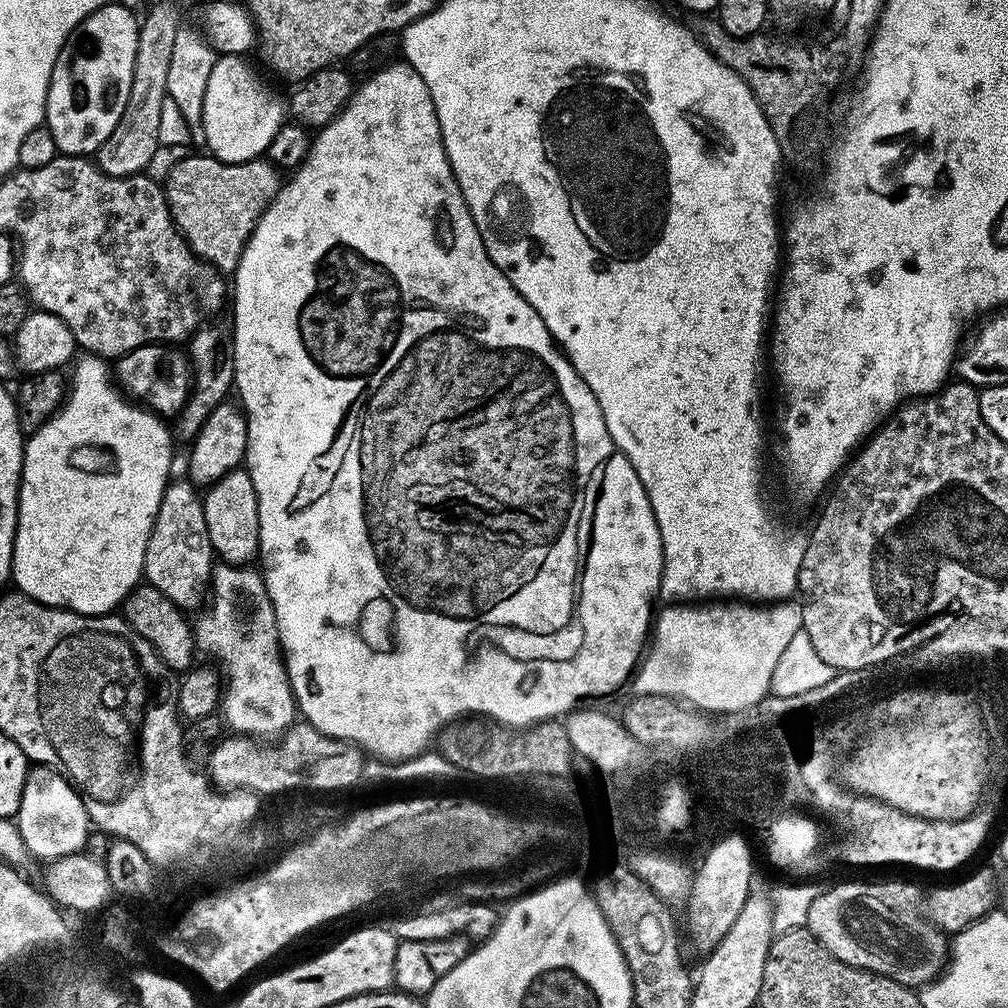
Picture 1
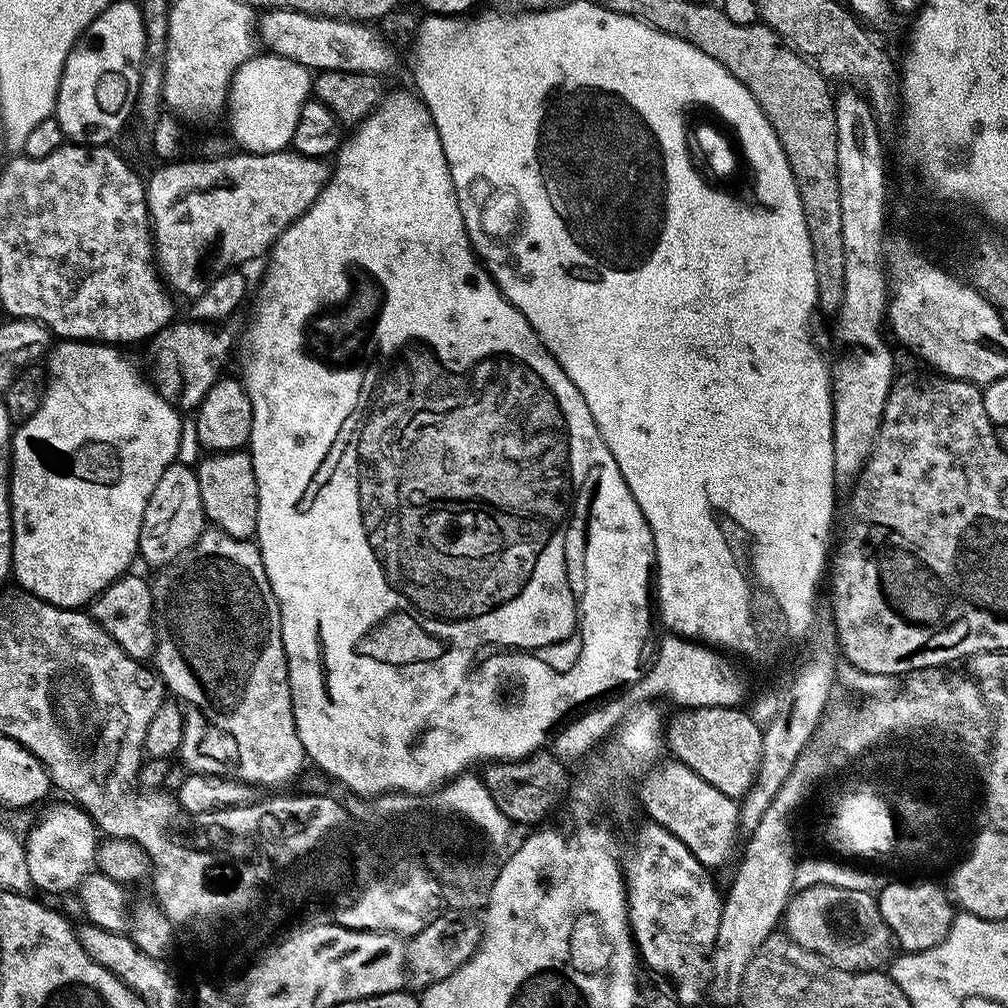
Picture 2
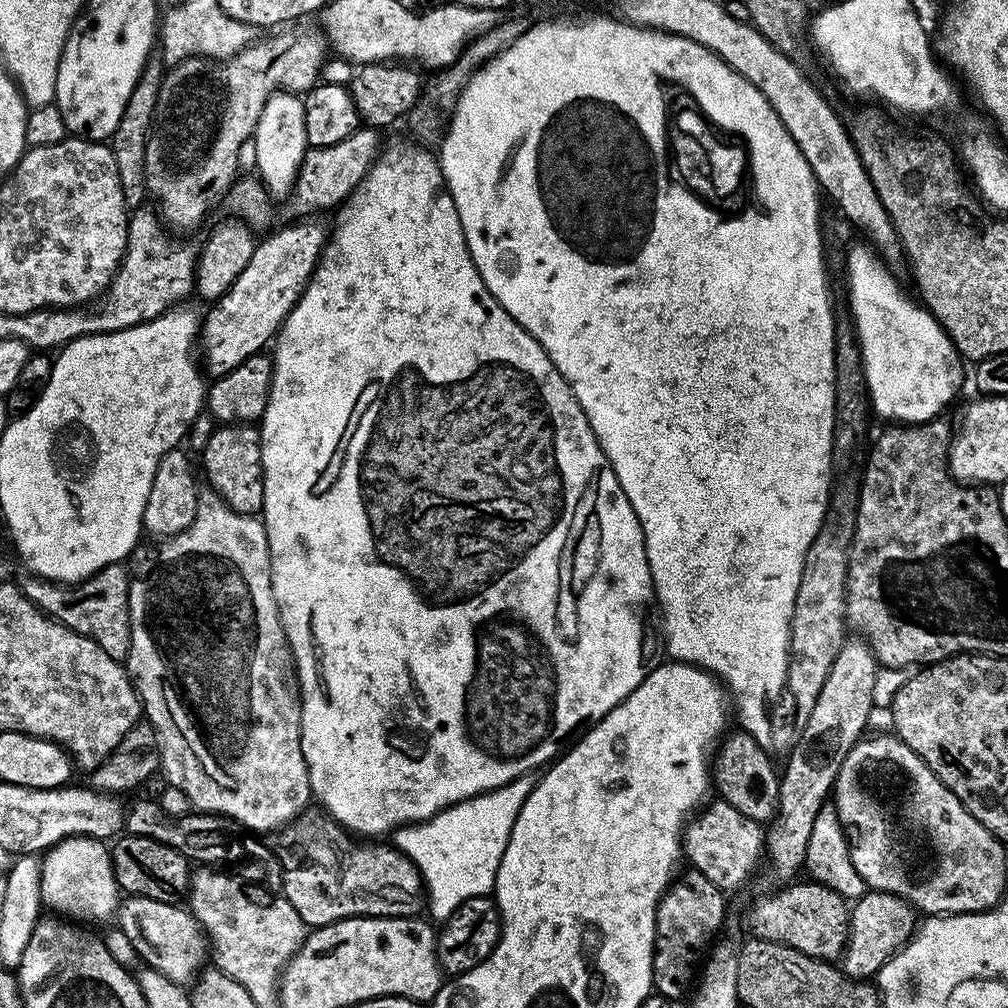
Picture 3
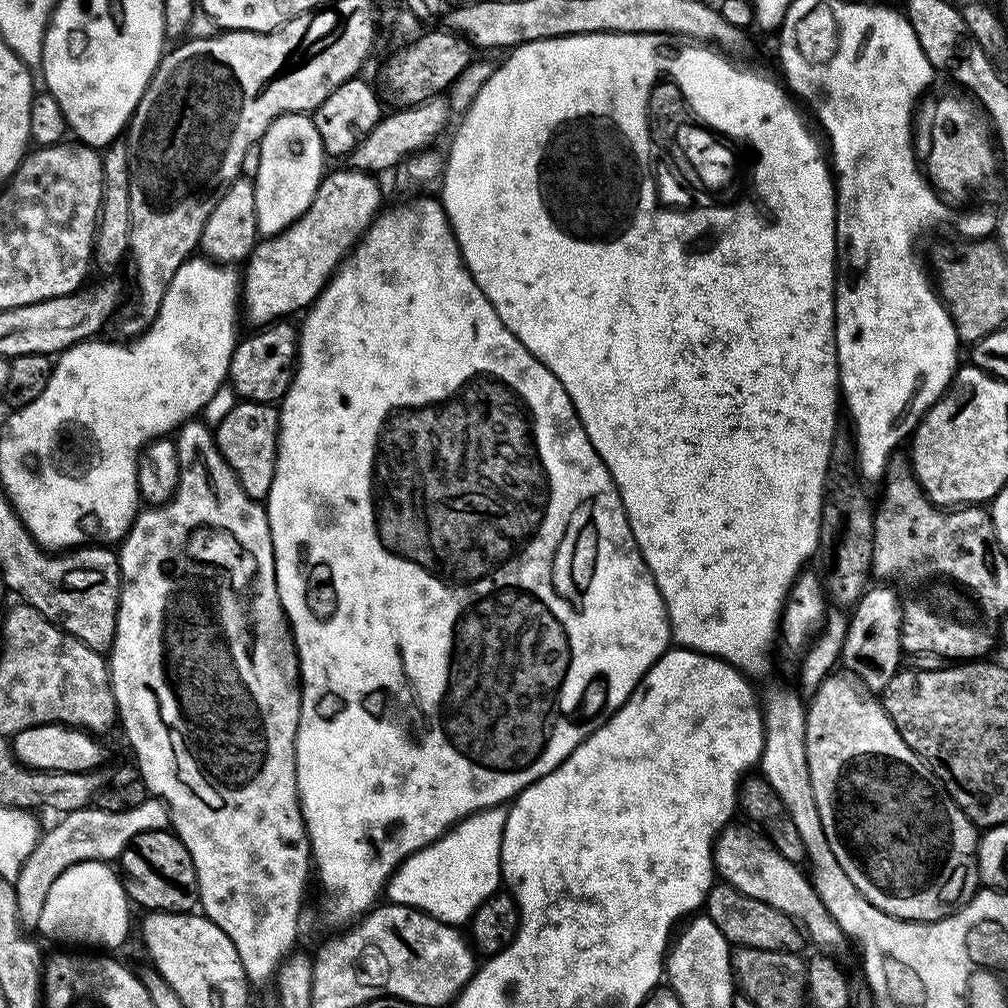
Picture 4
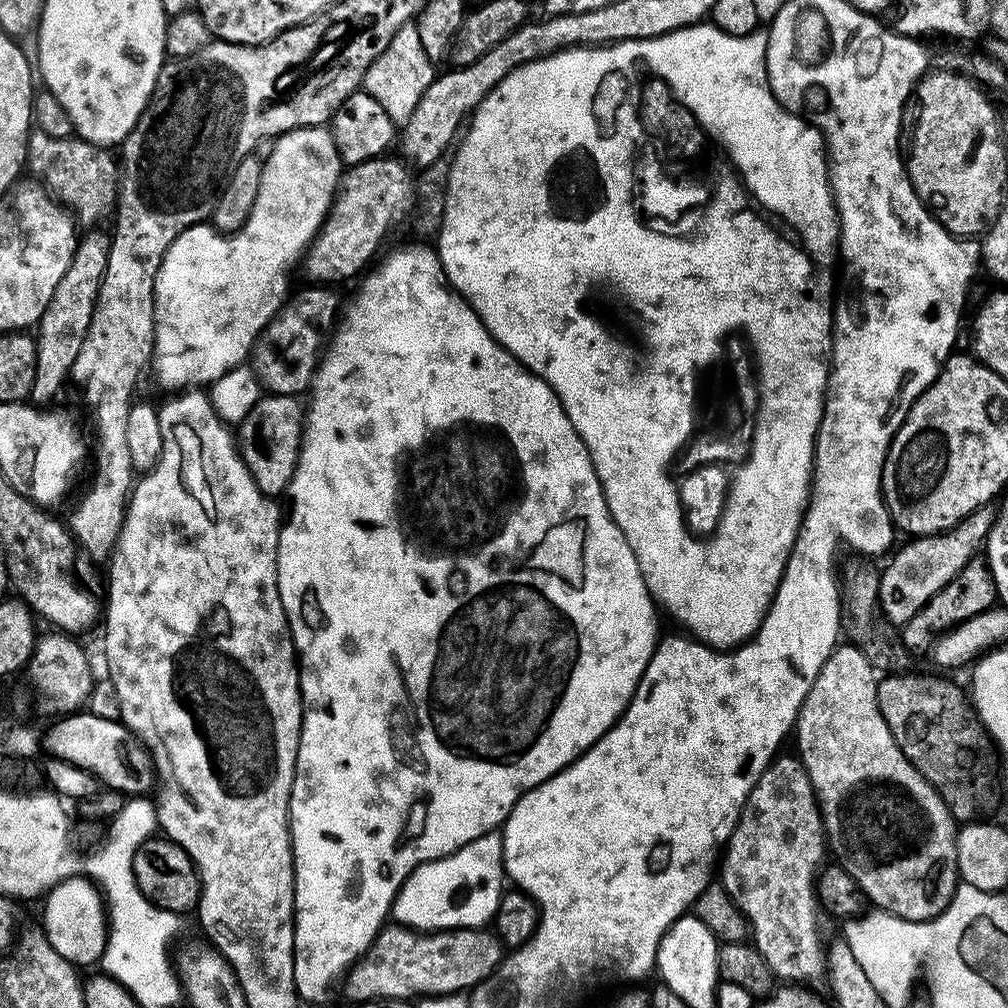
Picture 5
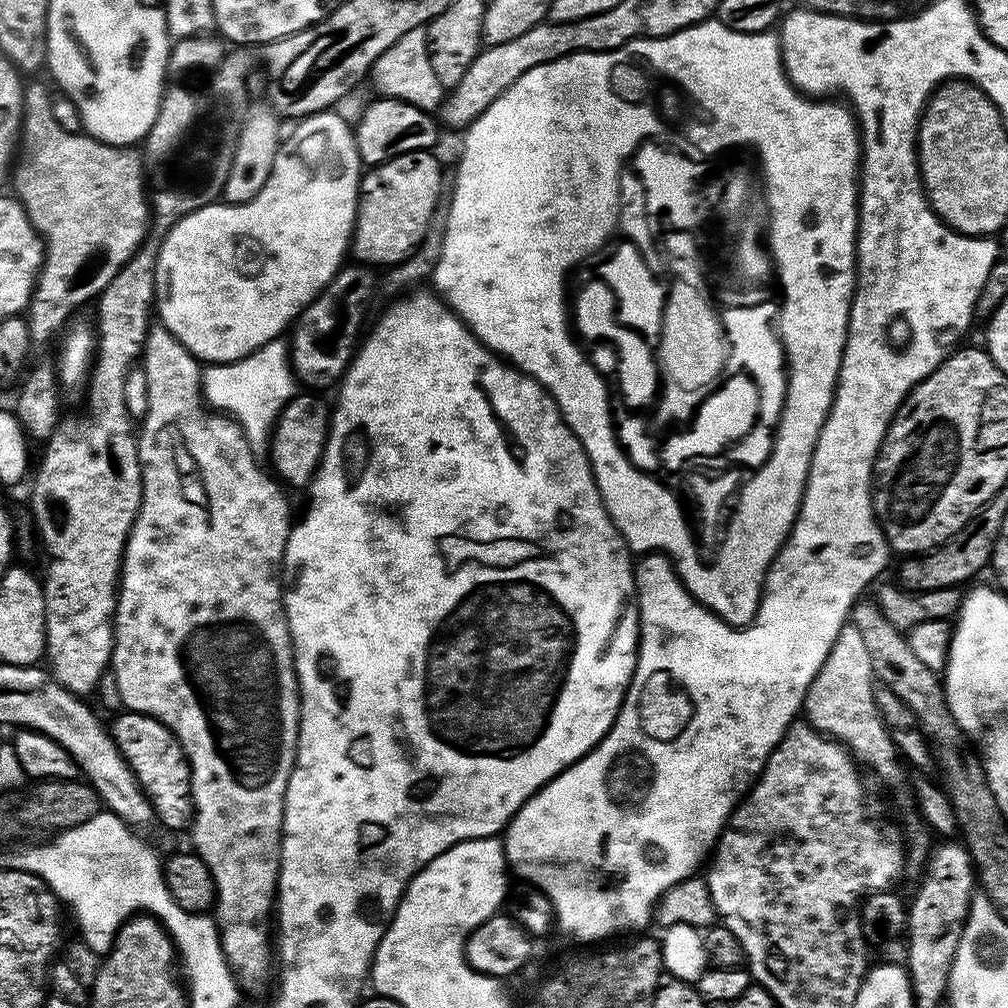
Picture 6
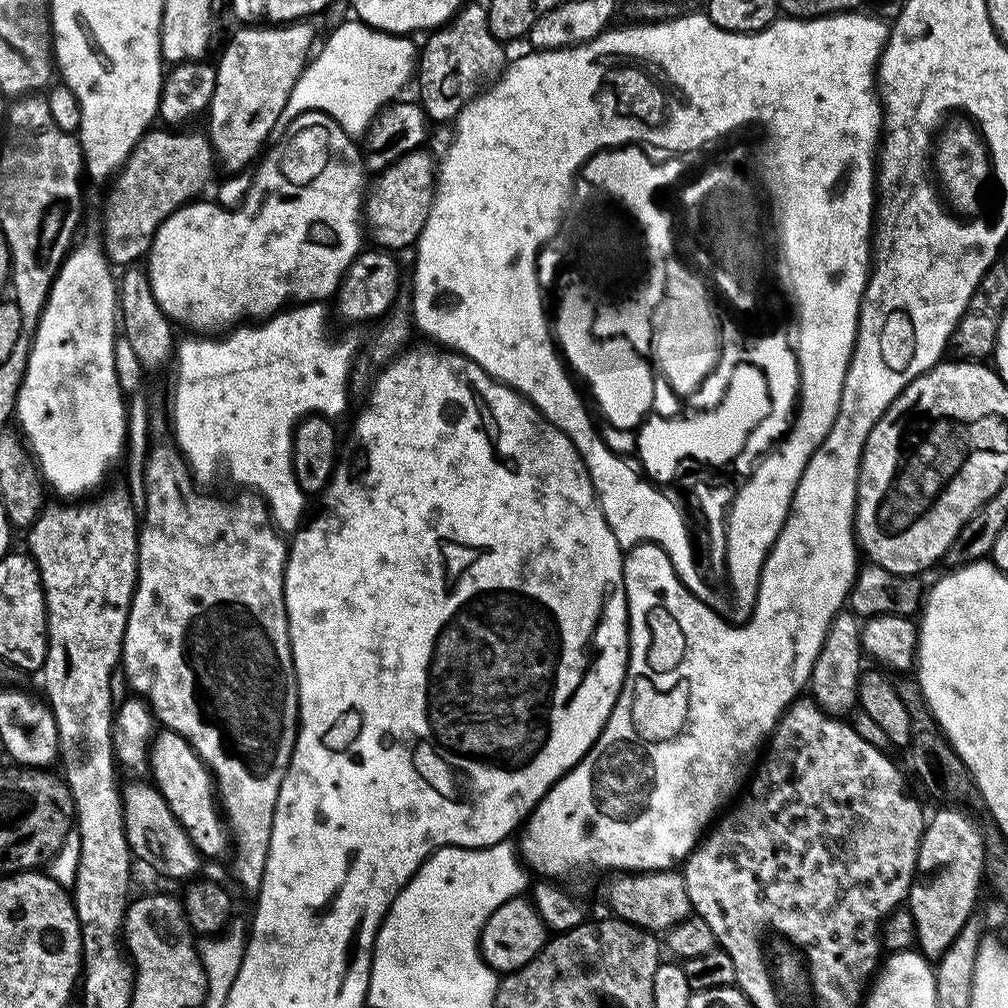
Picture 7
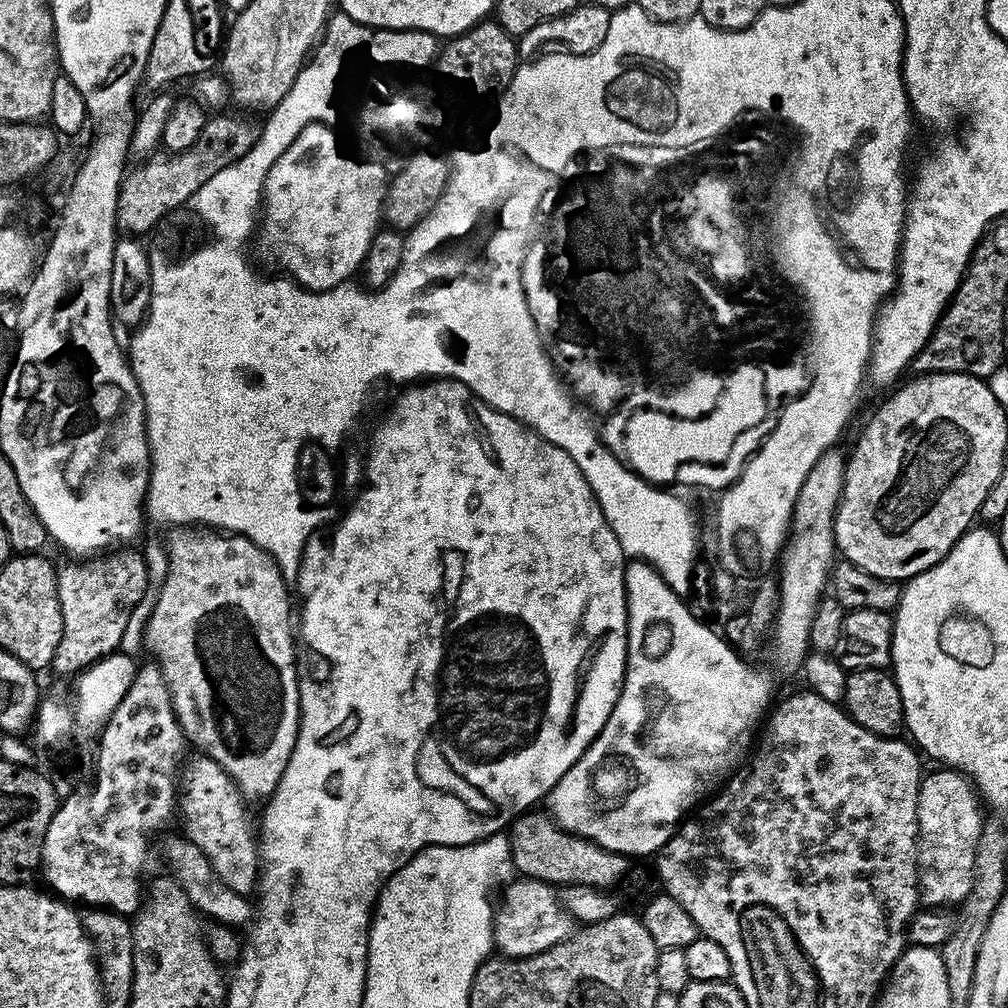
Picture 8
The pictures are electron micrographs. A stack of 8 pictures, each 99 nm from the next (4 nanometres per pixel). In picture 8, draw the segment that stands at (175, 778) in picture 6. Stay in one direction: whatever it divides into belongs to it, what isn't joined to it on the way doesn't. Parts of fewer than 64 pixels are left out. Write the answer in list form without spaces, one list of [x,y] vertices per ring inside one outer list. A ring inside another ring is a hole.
[[[203,754],[196,756],[182,772],[182,784],[186,786],[186,804],[183,803],[182,812],[198,825],[199,849],[208,856],[223,884],[240,895],[251,895],[258,886],[260,852],[244,806],[245,797],[220,764]]]

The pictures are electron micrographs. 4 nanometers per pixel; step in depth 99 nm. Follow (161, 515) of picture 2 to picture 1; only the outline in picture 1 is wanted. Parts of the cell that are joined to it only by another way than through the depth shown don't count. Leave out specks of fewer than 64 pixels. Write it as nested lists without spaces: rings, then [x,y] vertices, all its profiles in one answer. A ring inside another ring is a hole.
[[[188,480],[171,481],[163,492],[155,515],[150,539],[143,559],[145,581],[166,594],[177,607],[189,610],[196,605],[211,579],[216,560],[215,552],[206,530],[203,499],[197,487]]]

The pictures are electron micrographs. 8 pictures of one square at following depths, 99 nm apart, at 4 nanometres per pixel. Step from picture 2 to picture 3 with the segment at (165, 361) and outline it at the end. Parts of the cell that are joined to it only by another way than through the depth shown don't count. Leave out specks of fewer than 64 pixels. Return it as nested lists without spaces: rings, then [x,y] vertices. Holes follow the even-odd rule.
[[[300,218],[289,228],[269,231],[269,236],[257,243],[254,254],[250,254],[250,262],[246,262],[246,270],[238,274],[234,286],[209,307],[212,309],[208,317],[205,315],[202,320],[202,364],[209,377],[225,376],[234,370],[234,366],[242,366],[246,358],[261,355],[267,349],[264,347],[275,341],[276,333],[284,325],[290,310],[294,310],[312,271],[324,255],[330,232],[320,220],[323,219]]]

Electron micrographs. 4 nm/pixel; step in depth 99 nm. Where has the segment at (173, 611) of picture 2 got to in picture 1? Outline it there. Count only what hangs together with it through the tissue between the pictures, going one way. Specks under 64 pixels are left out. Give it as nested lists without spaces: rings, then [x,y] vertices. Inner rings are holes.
[[[223,562],[213,567],[210,579],[212,605],[194,620],[194,639],[197,649],[203,655],[205,652],[206,655],[213,656],[224,667],[222,695],[218,701],[218,712],[223,717],[223,723],[229,729],[232,727],[233,733],[241,736],[279,738],[292,727],[297,719],[298,709],[280,650],[280,635],[274,606],[270,602],[270,594],[264,585],[263,575],[254,569],[252,566],[237,566]]]

